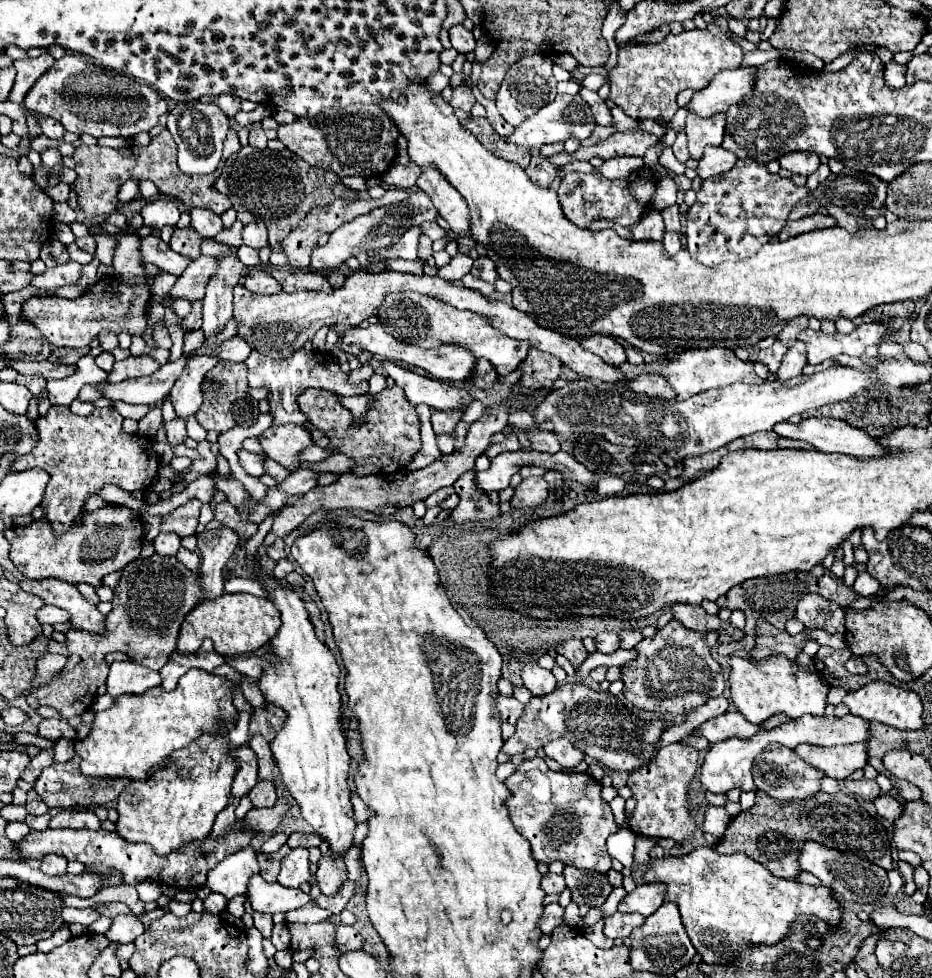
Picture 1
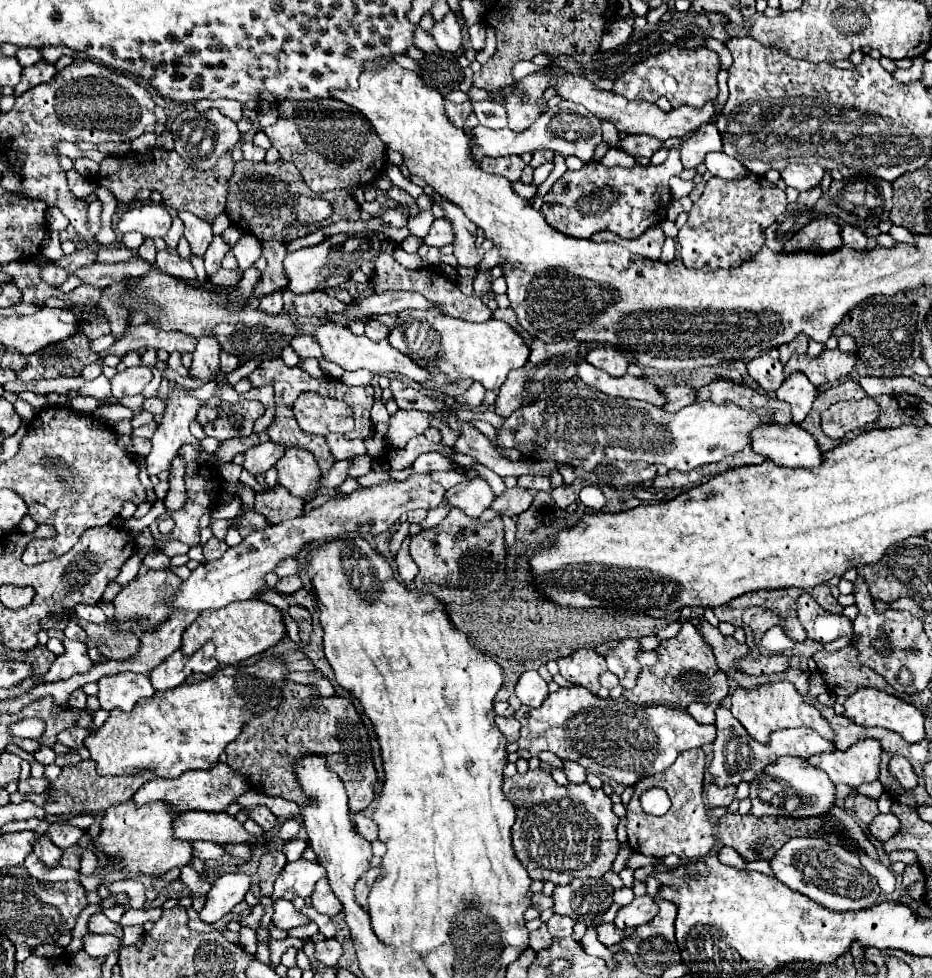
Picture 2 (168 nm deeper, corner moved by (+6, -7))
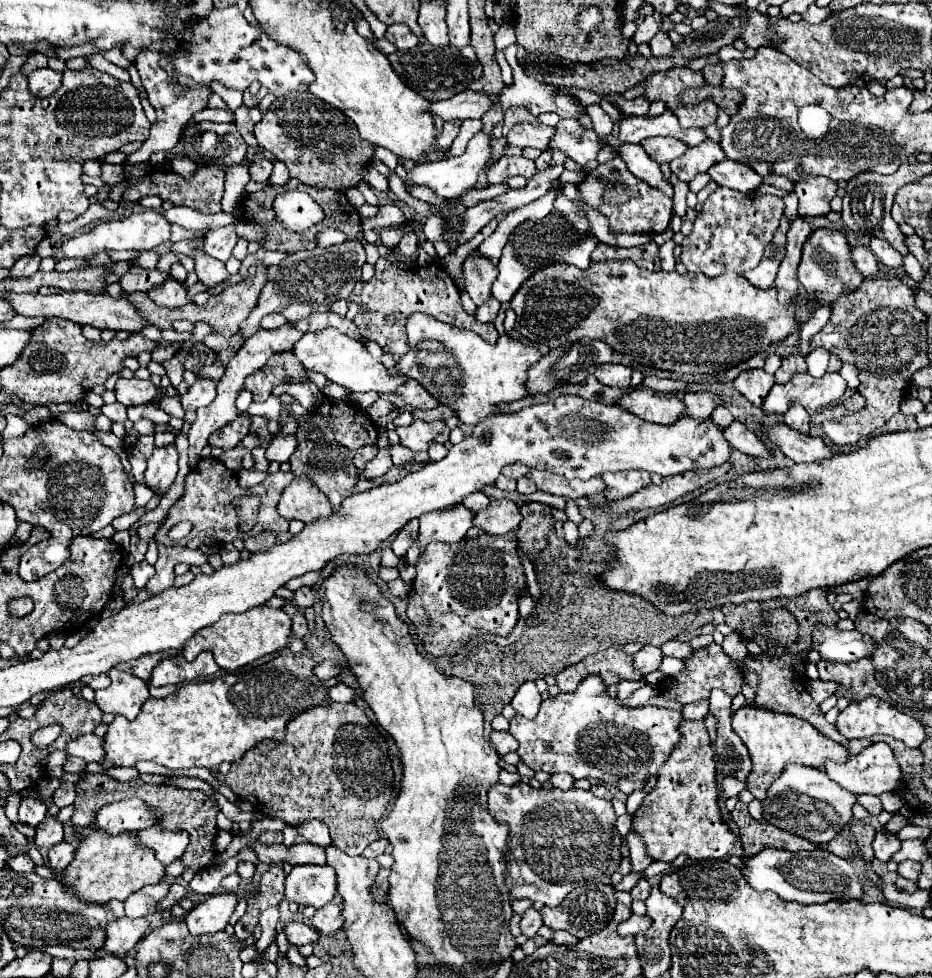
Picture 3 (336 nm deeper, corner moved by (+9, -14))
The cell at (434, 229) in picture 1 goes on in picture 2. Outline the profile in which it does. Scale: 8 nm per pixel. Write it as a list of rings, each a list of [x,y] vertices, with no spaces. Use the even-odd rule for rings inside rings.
[[[440,218],[440,220],[434,220],[434,222],[432,222],[430,232],[424,236],[424,244],[426,244],[426,246],[442,248],[442,246],[450,244],[452,236],[454,236],[454,234],[450,232],[450,222],[446,222],[444,218]]]

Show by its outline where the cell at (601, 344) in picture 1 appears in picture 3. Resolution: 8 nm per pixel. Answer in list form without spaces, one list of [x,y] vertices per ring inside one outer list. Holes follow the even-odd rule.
[[[605,363],[603,367],[597,367],[595,377],[603,383],[603,385],[611,385],[611,387],[619,387],[619,389],[627,389],[631,385],[631,373],[633,369],[627,365],[613,365],[613,363]]]

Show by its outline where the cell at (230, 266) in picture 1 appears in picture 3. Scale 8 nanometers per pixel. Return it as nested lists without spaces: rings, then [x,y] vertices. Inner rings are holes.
[[[199,377],[195,385],[191,385],[189,393],[181,395],[181,403],[185,411],[197,411],[199,407],[209,405],[213,399],[215,399],[215,383],[203,377]]]

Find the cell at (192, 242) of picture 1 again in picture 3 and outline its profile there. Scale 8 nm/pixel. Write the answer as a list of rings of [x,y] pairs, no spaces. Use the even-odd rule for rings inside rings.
[[[167,279],[167,283],[163,283],[163,287],[155,287],[151,291],[147,291],[149,299],[159,305],[159,307],[183,307],[187,303],[187,287],[177,283],[175,279]]]

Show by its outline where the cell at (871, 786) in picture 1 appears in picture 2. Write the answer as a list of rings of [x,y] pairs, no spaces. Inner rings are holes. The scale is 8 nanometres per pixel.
[[[858,794],[856,796],[856,804],[854,804],[854,814],[864,822],[864,824],[870,824],[870,820],[880,814],[878,812],[878,806],[876,806],[876,800],[870,798],[870,796],[864,796],[864,794]]]

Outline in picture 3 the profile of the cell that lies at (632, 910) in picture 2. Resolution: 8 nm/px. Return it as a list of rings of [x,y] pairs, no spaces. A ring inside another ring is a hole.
[[[631,915],[627,921],[619,923],[617,931],[619,931],[619,935],[625,937],[625,935],[637,935],[639,931],[647,931],[649,927],[651,927],[651,919],[647,915],[643,915],[643,917]]]

